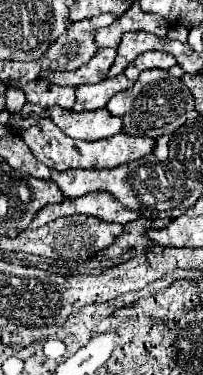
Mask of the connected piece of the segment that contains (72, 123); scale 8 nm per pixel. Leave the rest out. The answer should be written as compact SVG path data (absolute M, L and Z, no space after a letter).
M60 106L48 110L56 126L70 138L76 140L102 140L122 132L122 120L112 116L106 108L92 112L74 112Z

